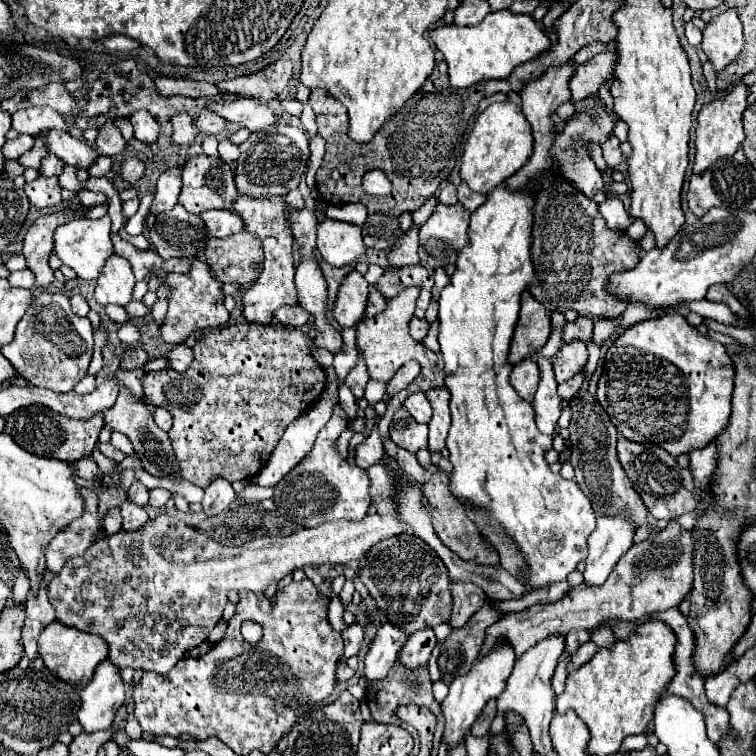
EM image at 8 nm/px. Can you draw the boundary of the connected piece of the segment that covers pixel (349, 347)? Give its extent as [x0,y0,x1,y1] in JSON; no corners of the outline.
[333,329,357,381]

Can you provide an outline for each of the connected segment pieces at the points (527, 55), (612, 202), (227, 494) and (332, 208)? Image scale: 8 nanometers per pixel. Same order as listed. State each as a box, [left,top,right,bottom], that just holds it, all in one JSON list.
[[429,9,551,87],[599,197,631,231],[203,479,235,517],[327,203,367,225]]

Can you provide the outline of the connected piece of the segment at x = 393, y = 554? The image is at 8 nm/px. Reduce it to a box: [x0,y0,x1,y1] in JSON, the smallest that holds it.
[361,537,453,635]

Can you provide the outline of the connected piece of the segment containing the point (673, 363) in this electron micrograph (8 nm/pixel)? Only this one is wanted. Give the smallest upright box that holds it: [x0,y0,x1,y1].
[597,311,735,457]

